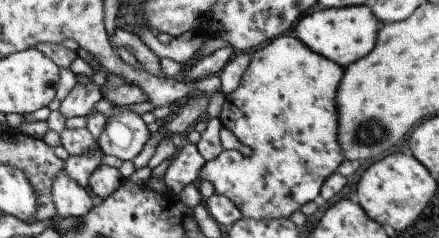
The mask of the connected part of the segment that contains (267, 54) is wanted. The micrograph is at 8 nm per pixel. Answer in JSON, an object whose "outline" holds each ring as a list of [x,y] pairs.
{"outline":[[[283,34],[271,38],[268,45],[249,56],[238,87],[224,95],[219,121],[252,154],[244,157],[237,150],[223,149],[201,167],[198,181],[210,182],[215,193],[232,201],[242,217],[257,220],[288,218],[307,201],[318,200],[322,182],[345,159],[337,140],[337,119],[334,117],[334,95],[344,69],[308,49],[299,39]]]}

